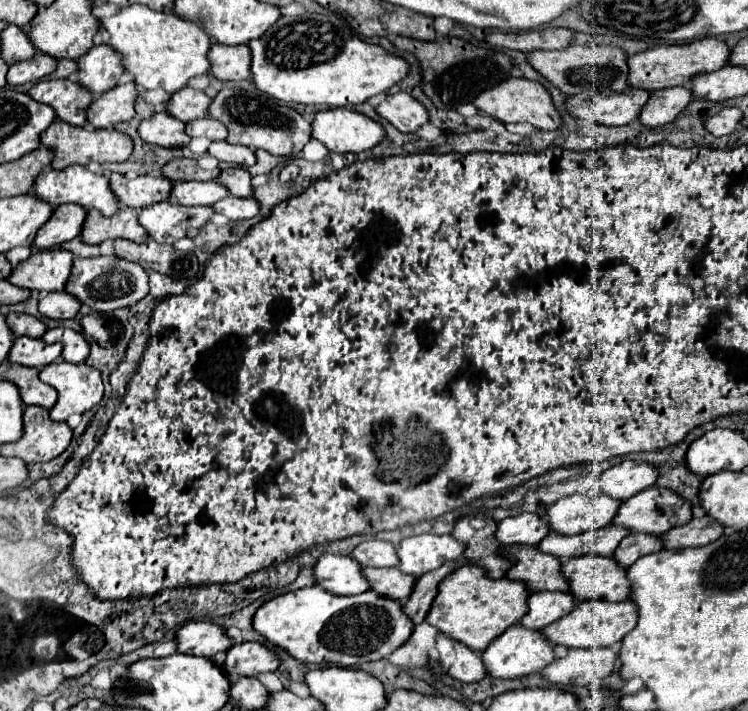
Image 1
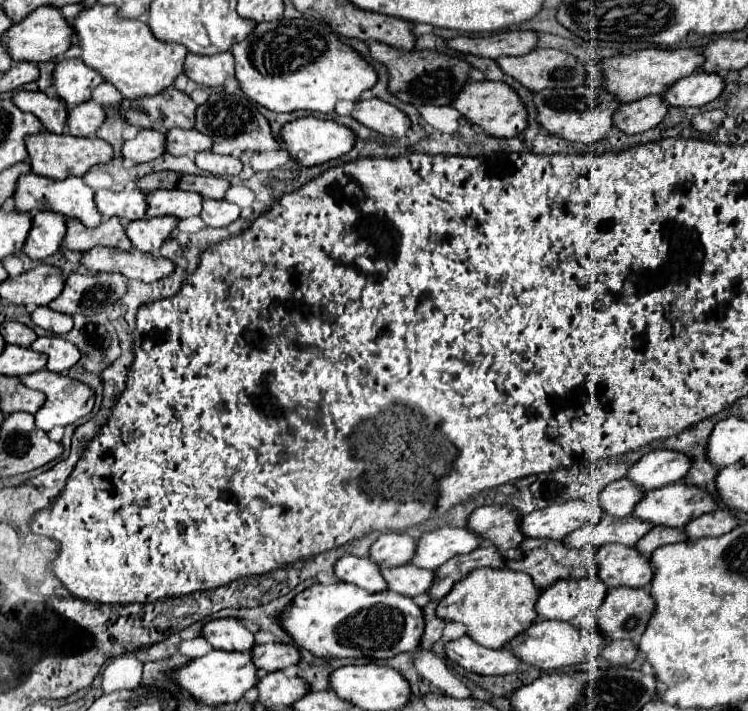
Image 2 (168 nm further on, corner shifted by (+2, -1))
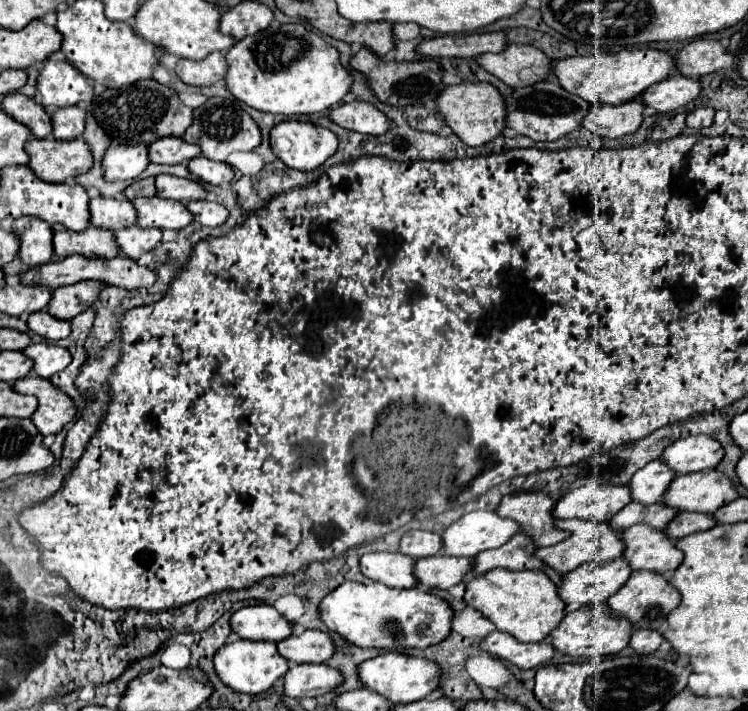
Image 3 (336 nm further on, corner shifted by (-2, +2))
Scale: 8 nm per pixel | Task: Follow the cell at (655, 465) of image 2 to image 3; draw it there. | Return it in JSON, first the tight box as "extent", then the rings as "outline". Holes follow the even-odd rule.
{"extent":[661,434,725,474],"outline":[[[699,434],[699,436],[687,436],[673,442],[673,446],[665,450],[661,460],[675,472],[685,474],[685,472],[711,470],[723,460],[723,456],[725,450],[717,442],[717,438]]]}

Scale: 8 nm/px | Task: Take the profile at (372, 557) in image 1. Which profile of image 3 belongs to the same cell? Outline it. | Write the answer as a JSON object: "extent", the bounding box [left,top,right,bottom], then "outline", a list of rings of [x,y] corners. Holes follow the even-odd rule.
{"extent":[401,530,443,558],"outline":[[[409,530],[403,538],[401,538],[401,552],[409,554],[413,558],[427,558],[427,556],[435,556],[437,552],[441,552],[443,542],[441,536],[435,532],[425,532],[425,530]]]}

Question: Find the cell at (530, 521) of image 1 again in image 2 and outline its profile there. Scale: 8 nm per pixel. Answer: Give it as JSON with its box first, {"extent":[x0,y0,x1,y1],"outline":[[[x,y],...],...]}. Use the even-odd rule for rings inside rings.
{"extent":[521,501,601,541],"outline":[[[567,501],[561,505],[549,505],[521,517],[521,533],[531,539],[555,539],[561,541],[565,535],[581,527],[583,523],[599,523],[601,507],[589,501]]]}

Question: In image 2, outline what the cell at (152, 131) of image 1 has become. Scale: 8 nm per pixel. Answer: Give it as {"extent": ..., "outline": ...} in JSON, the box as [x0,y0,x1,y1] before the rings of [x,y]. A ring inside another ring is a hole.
{"extent":[123,129,167,163],"outline":[[[143,129],[131,141],[123,143],[123,157],[127,163],[147,163],[165,153],[167,135],[155,129]]]}

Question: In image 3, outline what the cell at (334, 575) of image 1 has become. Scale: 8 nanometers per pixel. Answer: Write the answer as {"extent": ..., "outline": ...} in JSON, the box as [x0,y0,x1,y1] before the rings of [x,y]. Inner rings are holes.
{"extent":[361,552,419,588],"outline":[[[377,552],[377,554],[361,556],[361,572],[369,580],[377,580],[391,588],[419,586],[413,568],[415,568],[415,558],[399,554],[399,552],[397,554]]]}

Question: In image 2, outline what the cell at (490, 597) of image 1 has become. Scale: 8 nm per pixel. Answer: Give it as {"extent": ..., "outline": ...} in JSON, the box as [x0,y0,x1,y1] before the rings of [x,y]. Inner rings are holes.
{"extent":[437,567,539,649],"outline":[[[483,567],[471,571],[465,579],[457,581],[439,605],[437,617],[443,621],[457,621],[467,627],[467,635],[489,649],[501,649],[507,641],[515,637],[515,633],[525,631],[531,621],[537,617],[535,601],[539,597],[533,579],[527,573],[517,573],[511,569],[493,569]]]}

